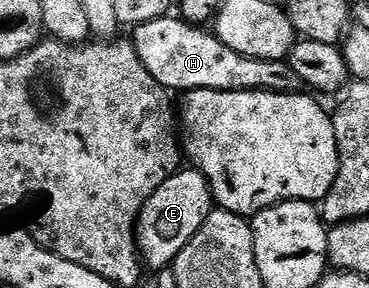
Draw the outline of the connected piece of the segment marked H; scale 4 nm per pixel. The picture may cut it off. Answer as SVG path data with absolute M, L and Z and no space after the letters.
M181 17L144 21L144 25L133 28L132 42L140 61L144 61L144 69L148 69L148 73L152 73L152 77L156 77L156 81L160 81L160 85L171 93L185 93L200 89L298 93L304 87L289 62L273 63L263 59L244 57L228 49L228 45L220 42L209 30L188 23Z

